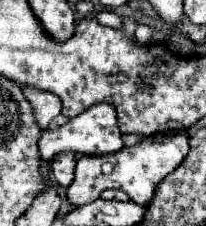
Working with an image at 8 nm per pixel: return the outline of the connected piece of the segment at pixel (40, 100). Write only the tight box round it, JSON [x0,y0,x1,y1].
[19,84,61,130]

